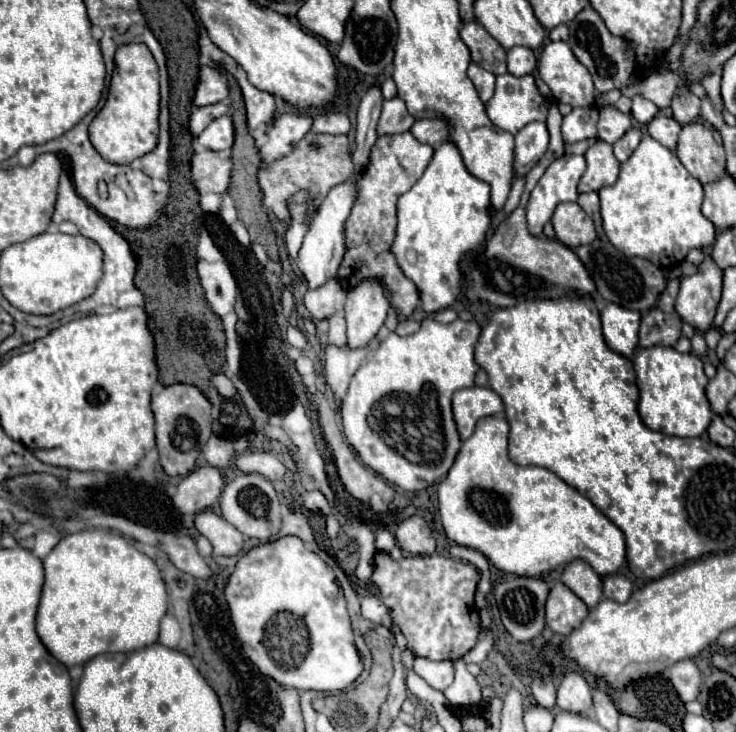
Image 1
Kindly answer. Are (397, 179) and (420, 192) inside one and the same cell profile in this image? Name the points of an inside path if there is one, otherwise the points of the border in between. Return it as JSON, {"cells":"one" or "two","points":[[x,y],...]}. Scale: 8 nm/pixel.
{"cells":"two","points":[[397,225],[397,203],[399,197],[407,193],[418,181],[418,178],[422,177],[426,166],[430,163],[430,158],[433,158],[434,155]]}

